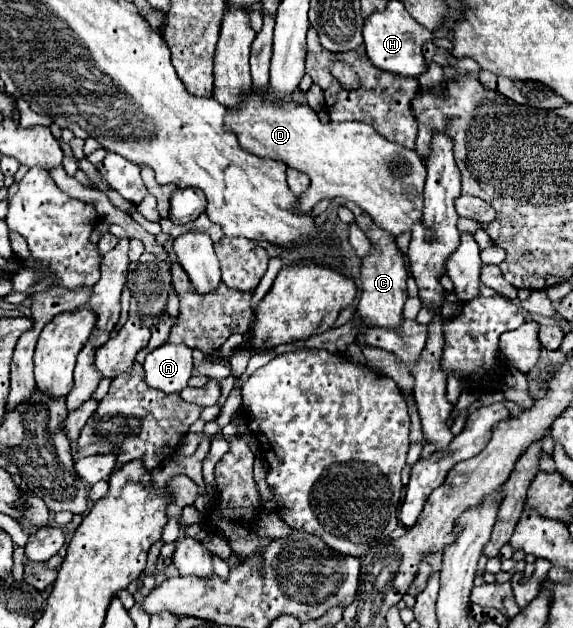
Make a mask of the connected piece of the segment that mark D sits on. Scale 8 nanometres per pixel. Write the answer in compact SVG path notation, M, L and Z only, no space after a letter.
M249 94L245 104L241 106L239 112L227 112L229 116L225 118L225 126L233 130L239 138L239 144L247 150L253 152L261 158L271 158L271 160L281 160L289 168L295 168L299 172L305 172L311 178L311 186L305 194L299 196L297 204L293 206L293 212L297 214L307 214L313 210L317 202L323 198L345 198L355 202L363 212L371 216L371 220L389 232L391 236L399 234L409 234L413 230L413 224L421 222L423 216L423 184L425 184L425 164L417 156L417 152L403 148L401 144L393 144L379 136L369 124L363 122L343 122L343 124L321 124L313 108L309 106L299 106L295 102L283 102L275 104L267 100L265 96L259 94Z

